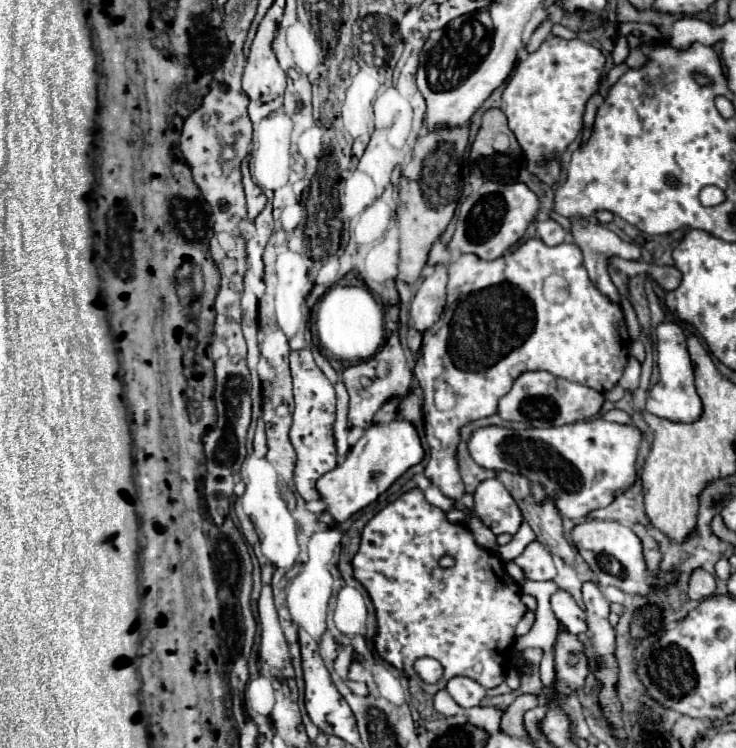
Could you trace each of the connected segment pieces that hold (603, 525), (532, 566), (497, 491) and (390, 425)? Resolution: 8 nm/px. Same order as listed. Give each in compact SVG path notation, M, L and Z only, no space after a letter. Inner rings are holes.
M586 520L578 524L574 530L570 530L570 536L580 552L580 556L588 562L590 570L594 572L600 586L616 586L628 594L648 594L650 584L666 586L676 572L672 574L650 574L644 564L642 546L638 536L620 522L608 522L608 520Z
M530 542L526 550L516 558L516 564L522 568L528 580L552 580L556 576L556 566L550 552L540 542Z
M498 478L484 480L474 492L474 512L496 536L516 534L522 522L520 508Z
M394 414L390 422L376 422L366 428L364 436L350 448L346 460L326 472L316 482L316 488L326 502L326 512L340 524L384 494L408 468L420 464L422 458L424 448L414 424L400 414Z

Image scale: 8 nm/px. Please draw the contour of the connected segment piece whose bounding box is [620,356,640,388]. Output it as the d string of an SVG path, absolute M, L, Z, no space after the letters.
M634 356L628 358L628 366L626 366L626 370L624 370L622 378L620 378L620 384L624 388L628 388L628 378L640 378L640 362Z

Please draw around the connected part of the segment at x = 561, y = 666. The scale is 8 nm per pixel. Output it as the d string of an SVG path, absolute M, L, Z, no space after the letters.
M562 632L556 638L556 690L560 694L568 694L584 684L588 674L586 656L582 652L582 644L574 634Z

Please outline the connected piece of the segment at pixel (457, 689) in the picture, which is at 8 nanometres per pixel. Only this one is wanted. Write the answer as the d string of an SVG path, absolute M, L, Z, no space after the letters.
M454 676L454 678L450 678L446 690L464 708L478 706L480 700L486 696L486 688L480 686L478 682L474 682L472 678L466 678L466 676Z

